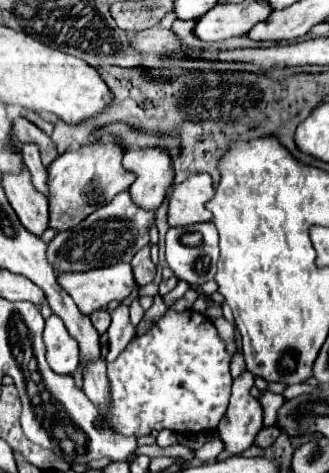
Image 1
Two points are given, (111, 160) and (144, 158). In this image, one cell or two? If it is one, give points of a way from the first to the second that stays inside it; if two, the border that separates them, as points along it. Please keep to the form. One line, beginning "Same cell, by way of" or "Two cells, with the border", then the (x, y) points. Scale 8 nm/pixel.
Two cells, with the border (125, 151), (123, 157), (123, 165), (129, 171), (132, 171), (136, 175), (135, 182), (131, 185), (131, 187), (129, 187), (129, 190)

